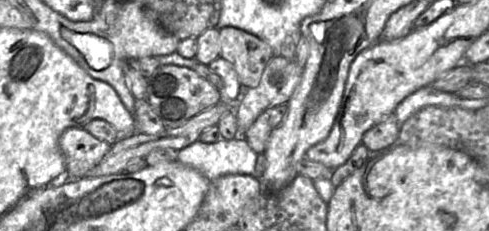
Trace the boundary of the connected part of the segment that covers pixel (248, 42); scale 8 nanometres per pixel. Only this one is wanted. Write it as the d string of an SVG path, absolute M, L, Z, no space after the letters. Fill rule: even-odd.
M235 27L220 31L221 57L232 64L244 89L256 87L274 57L271 46L259 37Z

